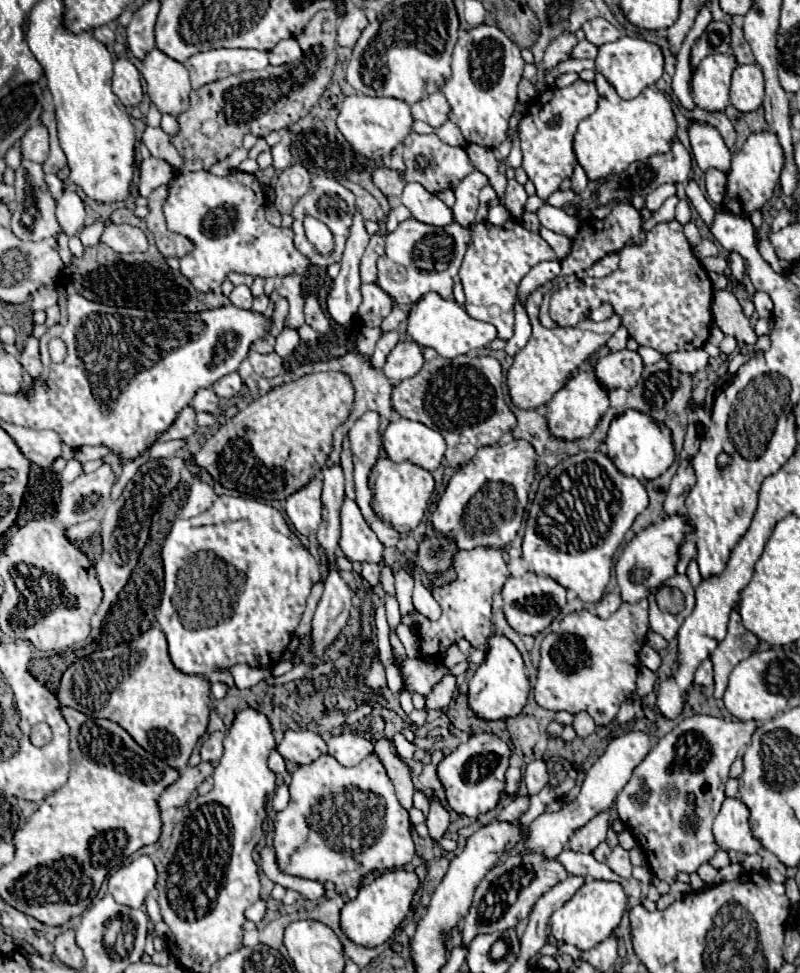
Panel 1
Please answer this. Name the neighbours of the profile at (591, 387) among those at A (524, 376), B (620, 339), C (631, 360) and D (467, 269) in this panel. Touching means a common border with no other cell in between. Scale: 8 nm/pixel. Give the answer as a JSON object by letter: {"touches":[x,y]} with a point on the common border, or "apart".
{"A":{"touches":[561,388]},"B":"apart","C":{"touches":[598,380]},"D":"apart"}

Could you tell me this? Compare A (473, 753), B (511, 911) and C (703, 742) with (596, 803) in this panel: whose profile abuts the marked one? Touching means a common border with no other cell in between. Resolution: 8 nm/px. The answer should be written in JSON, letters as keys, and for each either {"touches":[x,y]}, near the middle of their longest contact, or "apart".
{"A":"apart","B":{"touches":[546,857]},"C":{"touches":[632,771]}}

